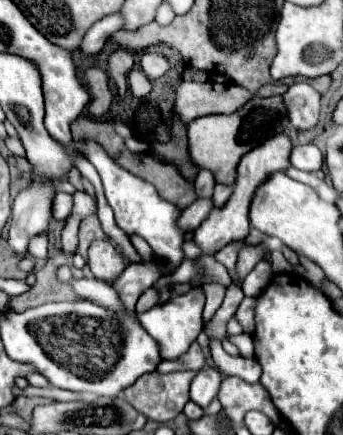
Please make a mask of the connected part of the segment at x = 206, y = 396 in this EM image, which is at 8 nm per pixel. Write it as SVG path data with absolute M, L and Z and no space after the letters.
M205 366L197 372L197 376L191 382L191 400L199 404L201 408L209 406L209 402L217 396L219 384L221 384L223 374L217 368Z

